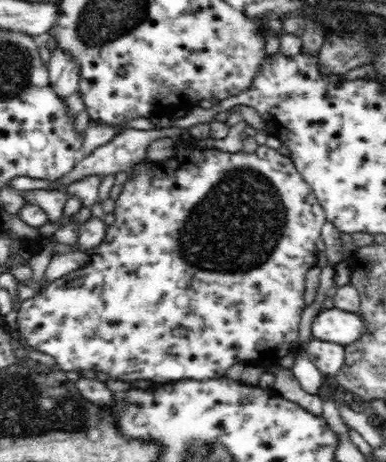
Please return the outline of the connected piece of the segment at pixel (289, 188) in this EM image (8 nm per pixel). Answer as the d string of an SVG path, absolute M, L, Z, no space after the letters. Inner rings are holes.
M181 141L177 145L176 155L173 159L163 161L163 167L165 171L153 160L146 159L129 172L135 176L123 185L123 191L115 200L115 223L107 228L104 240L97 247L86 251L87 263L50 281L45 291L37 292L34 297L21 302L17 310L20 335L33 349L54 357L59 369L67 371L67 375L77 375L92 369L95 373L103 371L113 379L128 383L139 379L157 384L184 379L215 379L225 376L227 369L235 363L251 363L253 367L262 368L277 366L281 357L298 351L299 320L306 307L303 298L306 291L305 275L317 263L315 243L323 225L327 223L326 213L316 195L303 180L293 161L265 144L260 145L254 153L229 153L217 148L189 147L186 141Z

